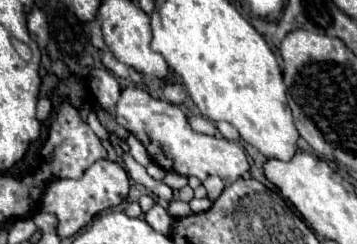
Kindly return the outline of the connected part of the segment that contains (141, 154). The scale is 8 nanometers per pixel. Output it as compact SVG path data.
M130 136L130 138L128 138L128 146L130 146L130 154L134 156L136 162L140 162L142 166L148 166L148 164L150 164L150 156L148 156L146 148L142 146L142 142L140 142L138 138Z

